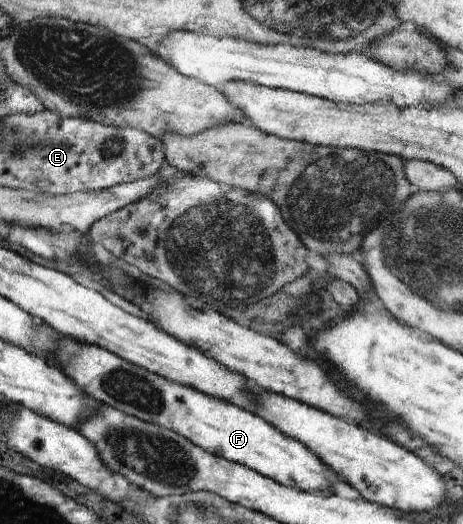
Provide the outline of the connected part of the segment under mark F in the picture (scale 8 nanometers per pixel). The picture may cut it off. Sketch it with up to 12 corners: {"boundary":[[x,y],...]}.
{"boundary":[[63,334],[58,366],[100,404],[284,486],[327,491],[300,441],[229,400]]}

